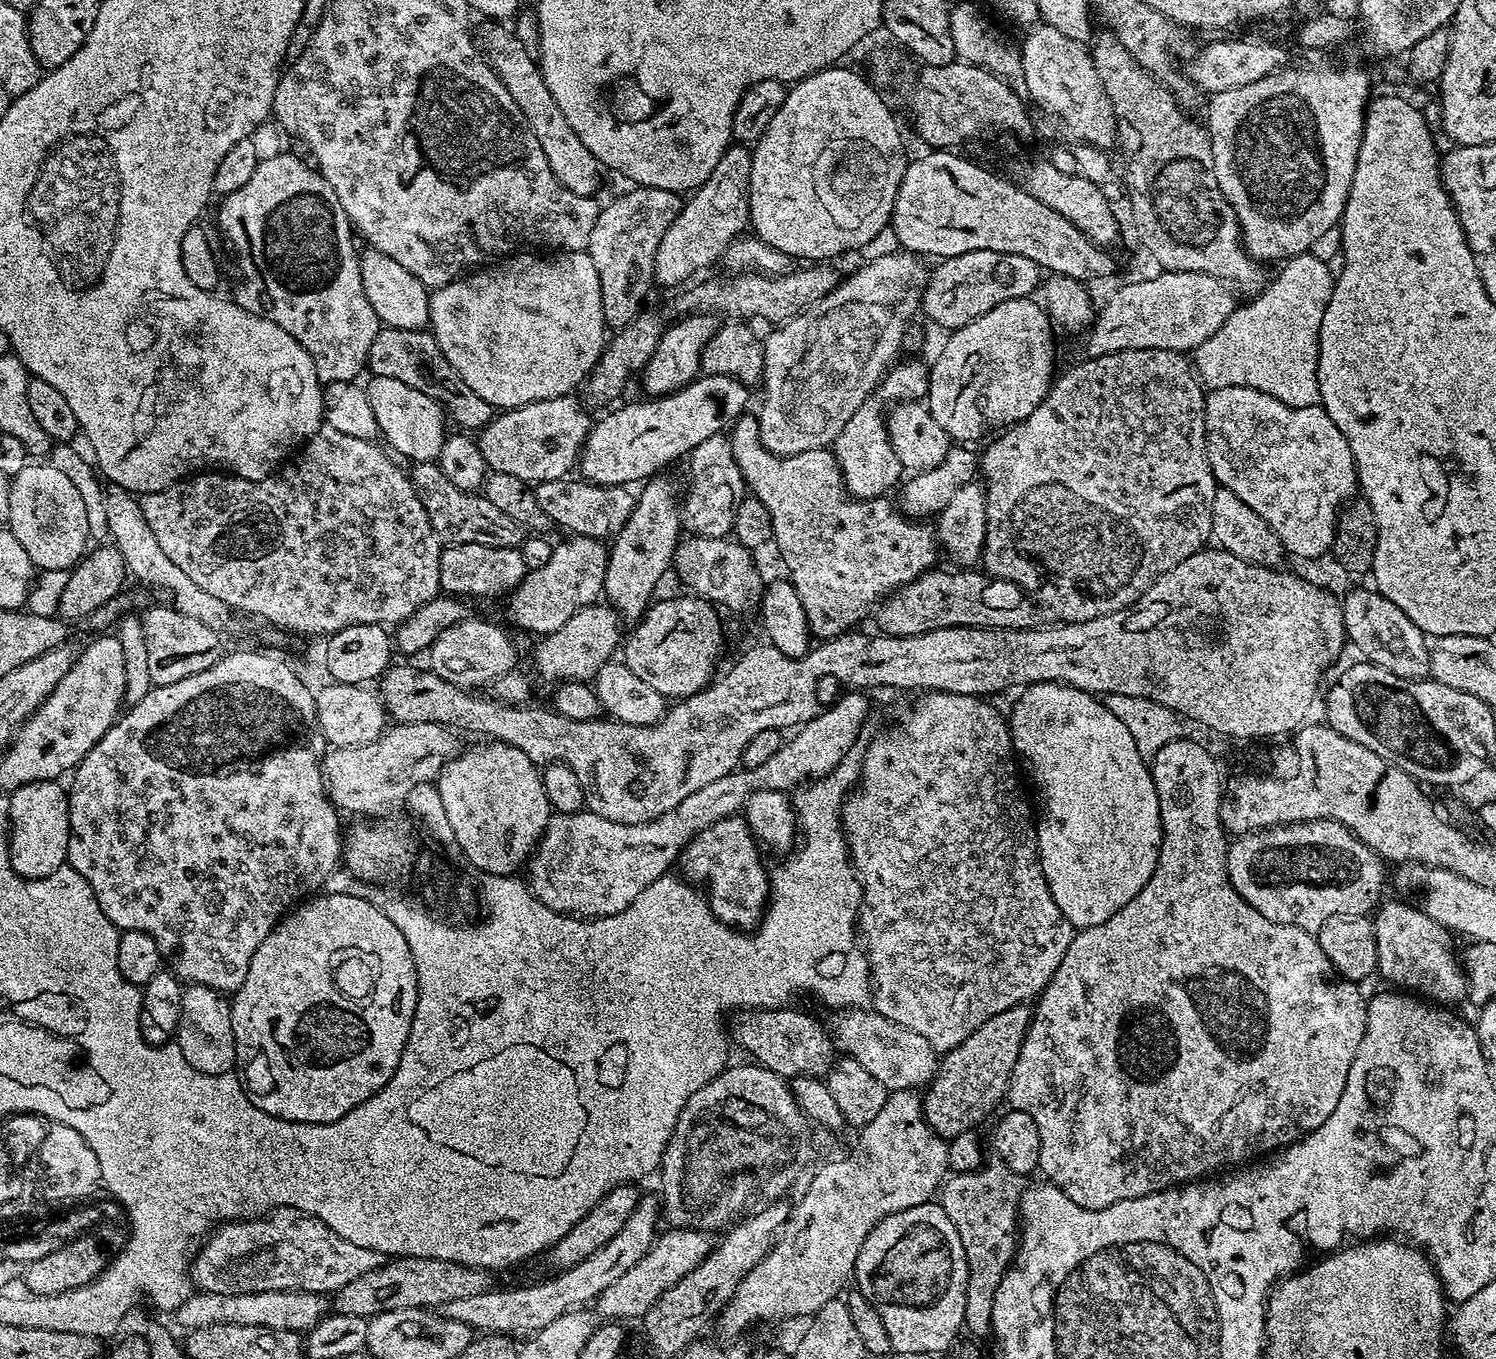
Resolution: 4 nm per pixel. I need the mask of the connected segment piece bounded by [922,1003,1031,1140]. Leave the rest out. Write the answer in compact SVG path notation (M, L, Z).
M1025 1003L1010 1007L1008 1010L988 1018L986 1022L974 1030L969 1038L948 1053L945 1053L937 1063L936 1074L923 1093L924 1120L937 1134L949 1140L964 1132L973 1131L998 1104L1005 1099L1009 1078L1012 1076L1014 1062L1021 1052L1025 1032L1031 1020L1031 1007Z

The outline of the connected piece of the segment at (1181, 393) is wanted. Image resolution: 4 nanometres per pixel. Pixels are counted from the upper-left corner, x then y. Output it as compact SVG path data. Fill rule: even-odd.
M1147 348L1146 350L1122 350L1121 352L1111 352L1105 356L1088 356L1084 358L1081 364L1076 364L1073 368L1068 368L1064 373L1062 372L1063 371L1053 379L1051 390L1046 394L1044 401L1034 410L1034 414L1030 414L1025 420L1020 420L1017 424L1003 429L1003 431L995 437L997 440L994 441L984 453L982 451L979 453L978 472L987 489L987 496L985 498L986 532L982 564L985 564L983 567L986 569L988 575L1016 583L1024 592L1035 597L1044 608L1045 606L1048 607L1049 610L1056 615L1055 619L1057 621L1067 622L1069 624L1081 624L1090 618L1102 618L1102 614L1114 614L1123 608L1133 607L1136 601L1142 598L1142 594L1146 594L1148 587L1150 587L1159 576L1166 575L1170 569L1174 566L1178 566L1178 562L1182 562L1186 558L1190 558L1196 552L1201 551L1201 549L1213 539L1211 530L1211 506L1214 505L1214 496L1218 489L1218 483L1214 474L1211 472L1210 458L1207 457L1206 418L1204 417L1206 389L1194 367L1193 361L1189 359L1185 353L1175 352L1174 350L1154 350L1153 348Z

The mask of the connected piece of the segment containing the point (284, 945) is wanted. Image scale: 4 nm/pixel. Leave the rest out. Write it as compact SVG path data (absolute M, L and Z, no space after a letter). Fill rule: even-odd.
M352 892L320 895L297 903L277 923L254 950L246 982L230 1000L238 1075L252 1104L271 1116L307 1124L338 1122L394 1078L418 1002L410 946L383 907Z

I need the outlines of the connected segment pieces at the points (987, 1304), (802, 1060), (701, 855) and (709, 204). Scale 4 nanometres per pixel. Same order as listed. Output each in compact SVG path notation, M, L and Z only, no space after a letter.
M988 1162L974 1172L949 1175L938 1193L938 1203L946 1210L946 1218L954 1222L954 1230L958 1230L958 1238L962 1238L962 1250L966 1250L968 1285L964 1328L976 1336L987 1337L992 1331L994 1294L1016 1254L1020 1196L1025 1187L1023 1175L1002 1163Z
M793 1006L782 1008L753 1008L751 1010L740 1010L730 1020L730 1036L749 1052L751 1059L763 1068L769 1068L785 1078L792 1076L820 1076L823 1077L834 1063L834 1041L827 1027L823 1028L808 1012L799 1012Z
M737 814L697 832L680 853L678 868L680 866L683 879L696 886L704 884L710 910L723 924L752 930L763 920L770 899L770 872L767 867L764 869L759 850L752 829L743 815Z
M733 143L726 154L718 158L718 166L714 166L710 178L706 178L706 182L702 182L683 201L678 218L674 218L670 230L666 230L666 234L662 234L662 242L658 242L658 254L654 262L657 285L665 284L672 288L675 284L683 285L691 281L695 272L710 267L715 260L717 263L728 245L749 227L751 165L751 151L743 143Z

